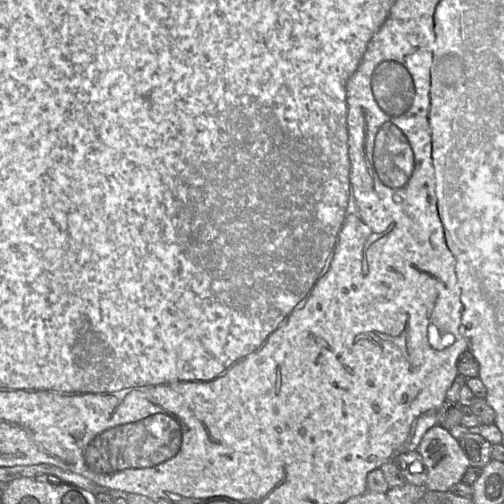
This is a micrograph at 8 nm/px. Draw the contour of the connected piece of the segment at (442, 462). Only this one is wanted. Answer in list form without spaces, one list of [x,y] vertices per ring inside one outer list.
[[[438,424],[423,435],[417,451],[427,468],[428,491],[449,491],[470,467],[459,441]]]

